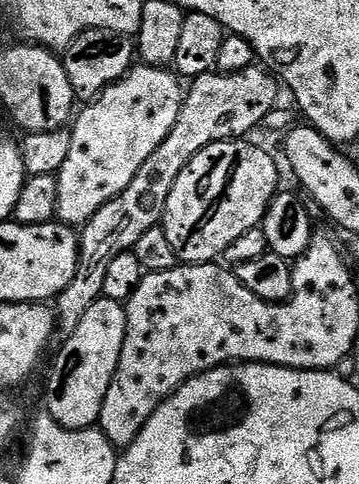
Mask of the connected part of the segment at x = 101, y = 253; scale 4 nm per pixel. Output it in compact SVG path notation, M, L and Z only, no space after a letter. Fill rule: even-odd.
M251 67L235 73L219 73L217 71L205 73L189 82L182 98L182 110L178 116L178 122L168 135L168 139L164 139L164 143L160 143L160 147L156 147L156 151L152 151L152 155L148 155L148 159L144 159L144 167L140 167L140 171L136 171L136 179L132 179L132 183L128 183L128 187L123 193L116 195L108 203L104 203L104 207L100 207L100 211L96 211L96 215L92 215L92 219L87 221L81 230L78 270L72 283L68 283L68 287L64 287L62 294L56 298L56 325L61 332L63 329L63 334L70 334L78 326L80 319L84 319L84 311L88 311L88 307L92 307L92 303L96 303L102 296L104 274L108 272L108 263L112 263L112 259L116 259L116 255L131 252L136 239L140 239L140 235L144 235L144 231L155 228L161 222L162 212L168 203L168 195L172 195L172 187L176 183L180 171L184 171L184 167L188 167L191 159L204 147L217 141L242 139L247 136L246 132L249 129L257 130L264 115L267 115L279 104L278 89L280 90L279 82L262 67Z

